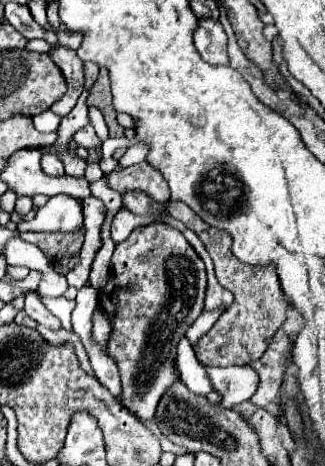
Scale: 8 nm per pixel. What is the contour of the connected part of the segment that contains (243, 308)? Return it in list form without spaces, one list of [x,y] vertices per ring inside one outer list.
[[[177,201],[169,203],[167,213],[179,219],[181,223],[185,223],[191,231],[199,235],[199,239],[203,241],[205,249],[209,251],[215,263],[217,281],[235,295],[233,305],[217,319],[211,331],[193,345],[193,351],[199,353],[201,365],[211,365],[211,367],[249,365],[261,359],[269,341],[273,339],[277,329],[285,323],[287,309],[289,309],[289,303],[281,295],[279,279],[277,275],[273,275],[273,267],[245,267],[245,263],[237,263],[237,259],[233,259],[233,253],[229,251],[231,247],[229,235],[225,235],[225,231],[217,231],[215,227],[209,227],[207,223],[201,223],[201,219],[197,219],[197,215],[193,215],[191,207],[187,207],[185,203],[177,203]]]

